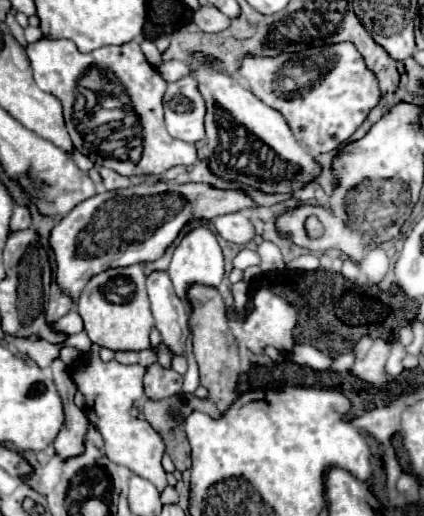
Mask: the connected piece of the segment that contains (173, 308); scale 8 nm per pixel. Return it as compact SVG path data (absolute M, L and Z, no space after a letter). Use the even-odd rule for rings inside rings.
M155 272L147 278L147 294L151 300L151 310L155 318L155 328L161 334L161 340L175 356L185 354L187 336L189 336L189 316L185 314L185 306L181 306L181 298L177 298L173 284L163 280L163 274Z

